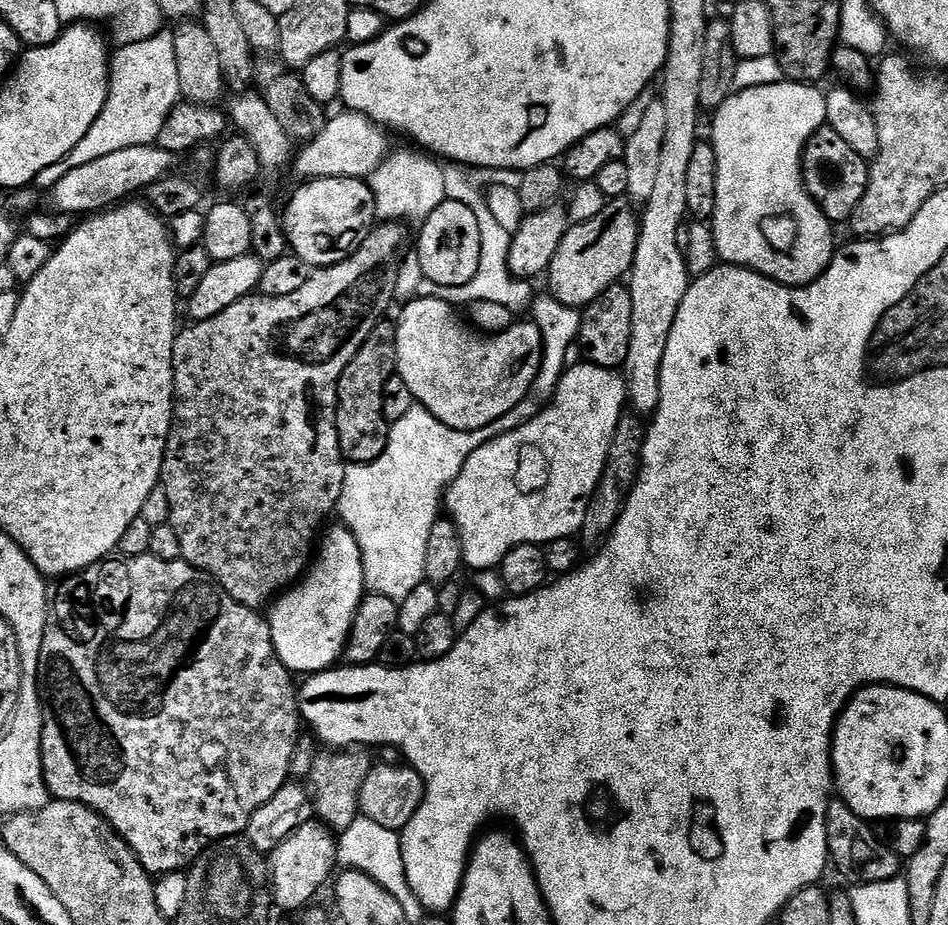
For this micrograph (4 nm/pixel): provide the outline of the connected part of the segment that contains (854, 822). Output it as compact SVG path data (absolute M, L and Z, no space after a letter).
M833 798L828 802L826 818L826 838L828 839L828 855L831 863L844 876L856 880L860 884L873 884L897 879L902 872L900 857L893 854L876 836L876 829L869 821L862 819L846 802Z

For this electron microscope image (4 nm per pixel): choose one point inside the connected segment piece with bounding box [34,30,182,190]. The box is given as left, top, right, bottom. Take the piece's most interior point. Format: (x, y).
(143, 89)

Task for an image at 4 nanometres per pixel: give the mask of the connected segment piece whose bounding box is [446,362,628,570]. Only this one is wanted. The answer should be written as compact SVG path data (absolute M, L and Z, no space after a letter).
M581 362L565 371L564 377L560 379L560 384L556 387L554 399L547 406L541 408L538 415L527 420L522 426L509 432L503 432L501 436L486 441L482 446L478 446L478 450L474 450L474 454L470 454L470 458L466 458L462 470L447 490L446 512L458 526L458 534L462 538L464 563L469 569L472 567L473 570L492 570L499 566L502 558L506 558L506 554L510 554L510 550L514 550L514 546L522 546L523 544L543 546L551 540L566 538L567 536L575 537L579 533L582 522L586 522L586 510L590 506L592 495L596 492L598 482L602 478L602 470L606 466L606 454L610 454L610 442L618 430L621 416L625 415L627 399L628 390L623 375L619 371L603 368L597 364Z

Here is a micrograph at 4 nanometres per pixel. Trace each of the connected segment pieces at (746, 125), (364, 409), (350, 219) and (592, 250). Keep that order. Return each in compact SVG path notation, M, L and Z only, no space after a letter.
M783 82L776 85L758 86L754 89L747 89L744 92L736 92L729 100L722 102L722 106L715 109L716 121L712 124L712 136L710 143L718 154L718 198L716 209L710 221L710 227L714 234L716 243L716 255L725 265L737 268L749 268L751 272L757 272L777 280L779 284L789 286L803 286L814 283L819 276L827 270L832 261L834 243L832 244L833 225L824 216L824 211L814 202L814 198L806 190L804 185L804 173L800 170L800 159L804 156L804 147L819 128L826 124L826 102L825 93L819 92L819 87L811 84L798 84L795 82Z
M381 318L370 330L366 342L350 358L346 370L336 387L336 429L340 452L348 464L369 464L386 450L390 422L382 414L382 390L386 382L397 375L396 371L396 325L391 319Z
M320 178L301 183L301 188L282 208L282 223L291 255L302 258L313 270L340 264L354 254L377 227L372 187L367 179Z
M624 198L609 199L598 218L590 218L590 222L569 227L566 238L562 238L562 246L558 246L558 254L554 254L546 273L546 281L552 287L549 288L551 295L558 302L577 310L583 309L594 302L602 290L621 283L631 273L640 237L640 216L637 209L635 212L631 206L633 207Z

